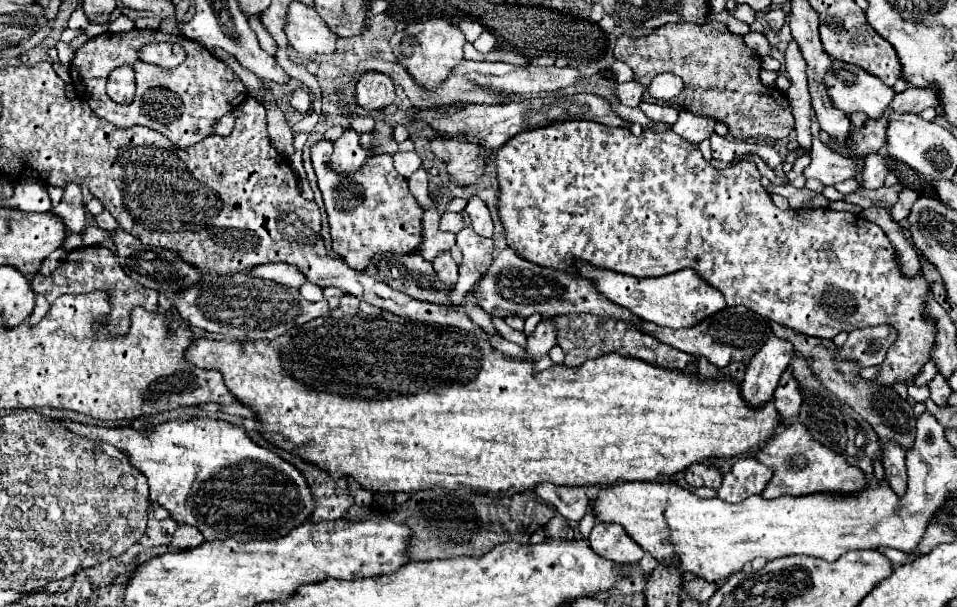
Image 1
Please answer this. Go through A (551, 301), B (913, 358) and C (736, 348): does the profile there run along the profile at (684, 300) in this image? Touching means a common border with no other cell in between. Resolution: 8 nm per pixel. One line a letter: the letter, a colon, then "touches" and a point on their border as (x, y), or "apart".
A: touches (605, 295)
B: touches (654, 276)
C: touches (683, 327)

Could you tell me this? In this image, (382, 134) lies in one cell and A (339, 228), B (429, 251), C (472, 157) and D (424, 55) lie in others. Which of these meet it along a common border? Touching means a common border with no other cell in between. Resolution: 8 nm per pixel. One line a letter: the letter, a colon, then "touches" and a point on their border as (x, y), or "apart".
A: touches (383, 153)
B: apart
C: apart
D: apart

